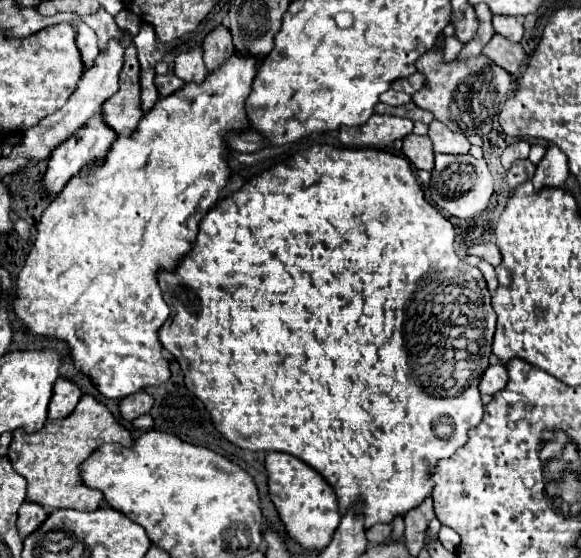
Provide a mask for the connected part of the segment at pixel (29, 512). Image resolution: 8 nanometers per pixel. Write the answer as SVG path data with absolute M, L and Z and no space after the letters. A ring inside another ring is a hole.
M24 502L20 506L20 516L18 516L18 524L16 524L20 538L24 540L32 532L36 532L46 518L48 518L46 512L42 512L42 508L38 508L38 504L26 504Z

